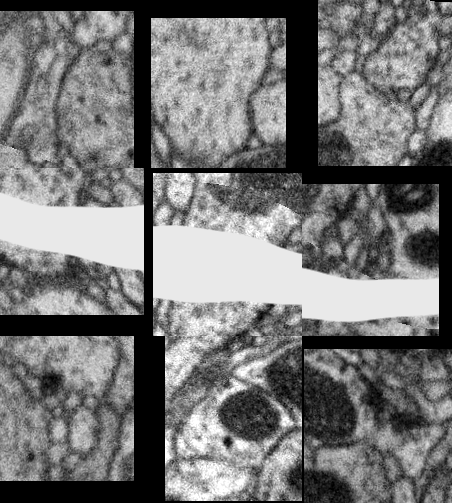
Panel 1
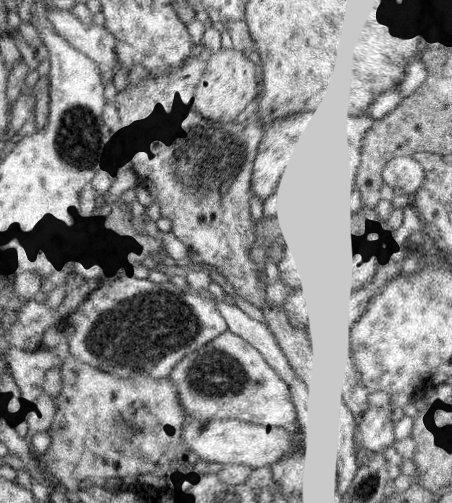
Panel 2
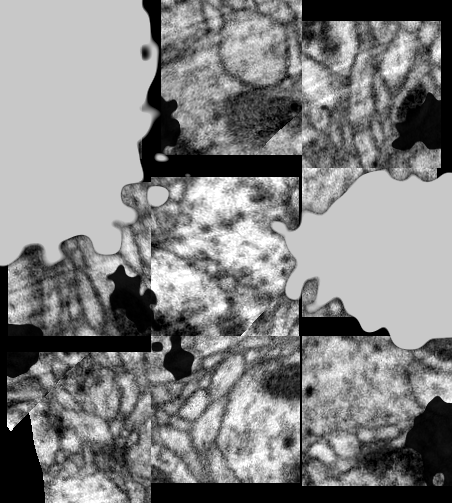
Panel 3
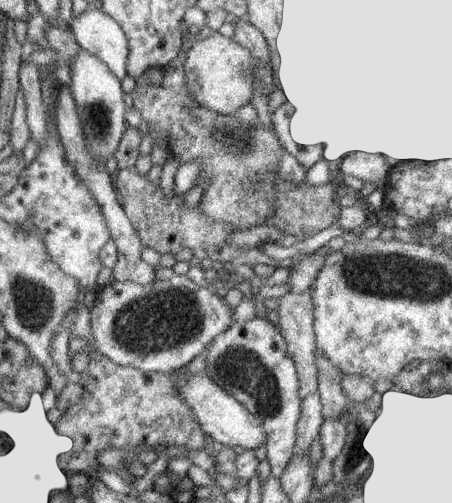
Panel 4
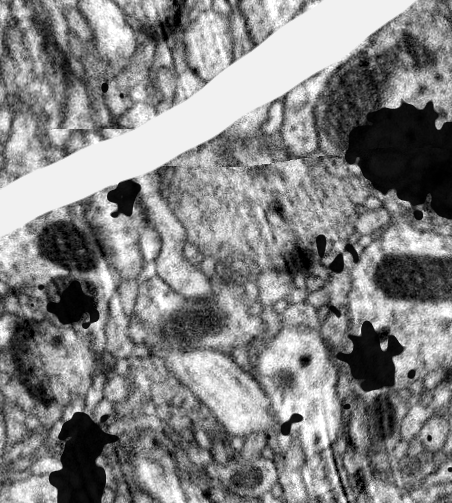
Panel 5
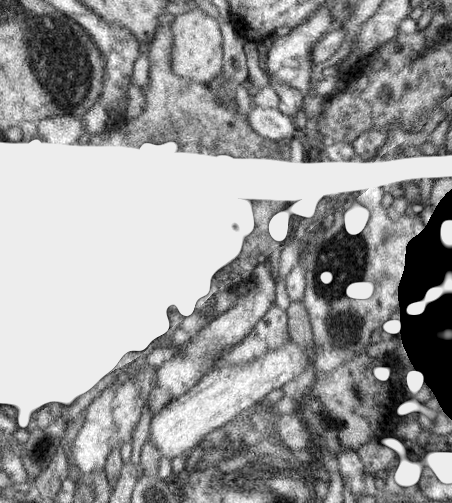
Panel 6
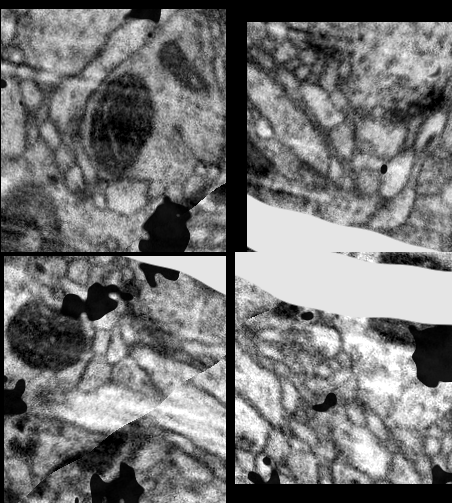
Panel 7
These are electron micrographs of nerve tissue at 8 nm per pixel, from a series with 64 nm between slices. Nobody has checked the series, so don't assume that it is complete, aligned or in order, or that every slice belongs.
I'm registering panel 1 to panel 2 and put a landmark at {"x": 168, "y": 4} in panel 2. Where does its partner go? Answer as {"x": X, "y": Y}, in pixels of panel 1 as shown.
{"x": 382, "y": 34}

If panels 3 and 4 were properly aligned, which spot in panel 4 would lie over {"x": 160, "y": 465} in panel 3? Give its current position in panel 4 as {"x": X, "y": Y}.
{"x": 248, "y": 341}

